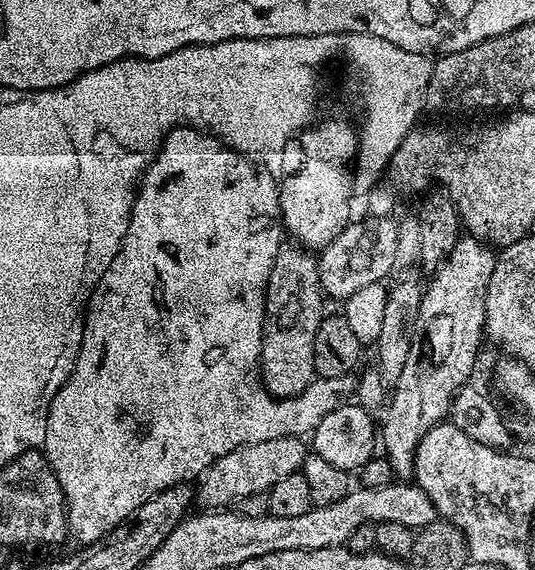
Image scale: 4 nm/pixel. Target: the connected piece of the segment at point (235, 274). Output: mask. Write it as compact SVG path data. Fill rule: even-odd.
M178 126L165 137L157 157L141 175L123 244L115 260L111 260L107 272L103 272L85 307L85 327L77 363L63 388L59 388L51 400L47 416L43 453L62 485L68 514L68 533L73 538L77 537L78 543L88 544L99 540L119 523L126 522L140 506L151 500L151 496L172 486L192 483L201 477L212 462L219 460L219 456L227 456L227 452L235 448L263 440L294 437L295 415L299 412L299 406L321 406L309 418L308 425L314 427L323 416L327 416L327 412L335 412L335 408L346 405L354 397L355 382L349 376L317 378L299 396L278 399L270 395L265 381L261 379L261 327L265 325L265 289L271 276L271 264L275 264L275 256L283 241L283 227L278 179L273 179L267 171L257 166L260 165L254 159L226 148L221 139L214 138L212 134L191 126Z

